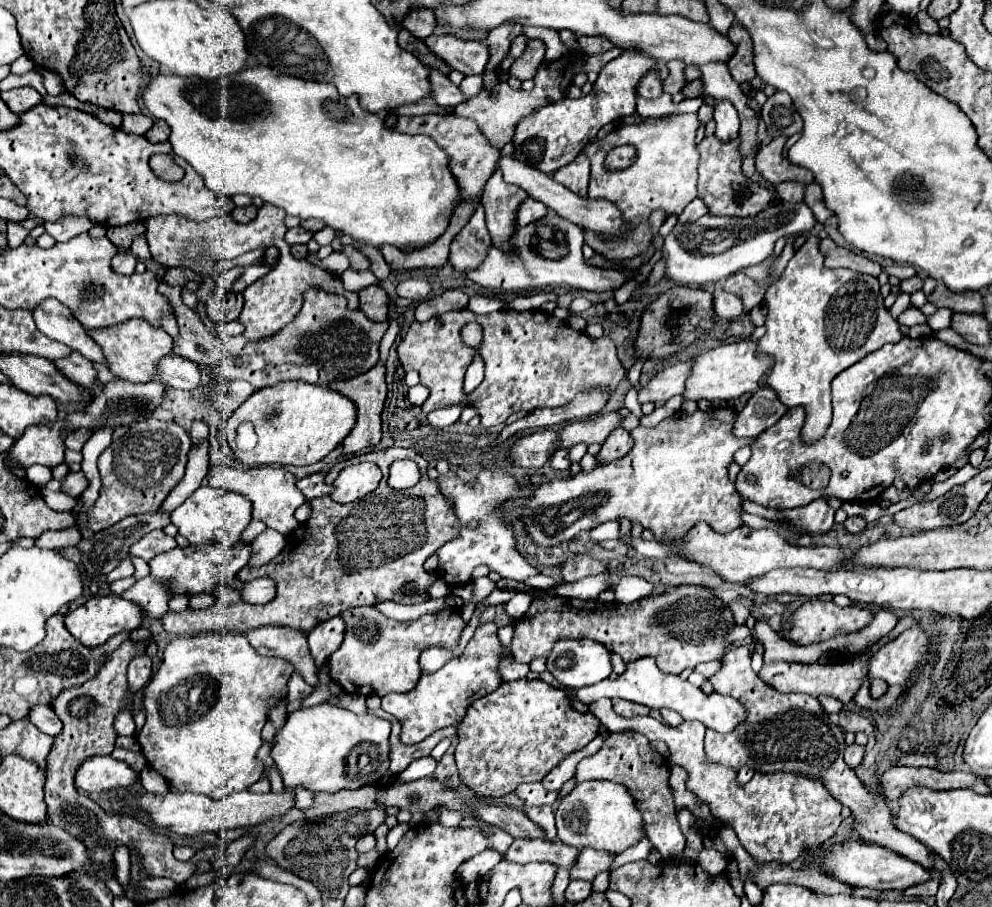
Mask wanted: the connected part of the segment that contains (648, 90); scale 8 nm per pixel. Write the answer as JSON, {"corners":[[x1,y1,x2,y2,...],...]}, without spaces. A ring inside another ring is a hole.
{"corners":[[651,69,651,71,639,81,637,93,639,93,641,97,645,97,645,99,655,99,655,97,659,97,659,95,663,93,661,79,659,79,659,75,657,75,655,69]]}

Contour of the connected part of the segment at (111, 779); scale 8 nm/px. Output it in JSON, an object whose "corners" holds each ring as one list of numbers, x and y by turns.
{"corners":[[87,757,75,773,75,787,93,793,131,785,135,777,135,771,123,761,115,761,113,757]]}

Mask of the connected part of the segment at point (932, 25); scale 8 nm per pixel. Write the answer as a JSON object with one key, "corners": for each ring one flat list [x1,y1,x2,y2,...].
{"corners":[[919,11,919,13,917,13,917,25,919,25,919,29,925,31,925,33,937,33,937,31,939,31,937,21,931,19,931,17,927,15,927,11]]}

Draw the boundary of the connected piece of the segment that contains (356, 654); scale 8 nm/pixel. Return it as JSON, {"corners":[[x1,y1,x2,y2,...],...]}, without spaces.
{"corners":[[357,607,341,613,345,621,345,639,329,659,329,675,345,693,379,695,405,693,417,685,419,655,423,649,441,645,453,651,465,627,457,609,445,609,435,615,423,615,417,621,395,621,385,617,377,607]]}

